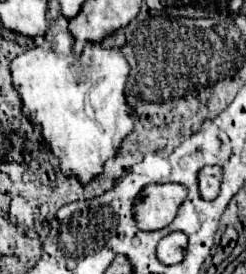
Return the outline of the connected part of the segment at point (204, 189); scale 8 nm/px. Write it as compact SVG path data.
M203 167L199 171L199 189L205 201L213 201L219 195L221 179L223 179L221 167Z

